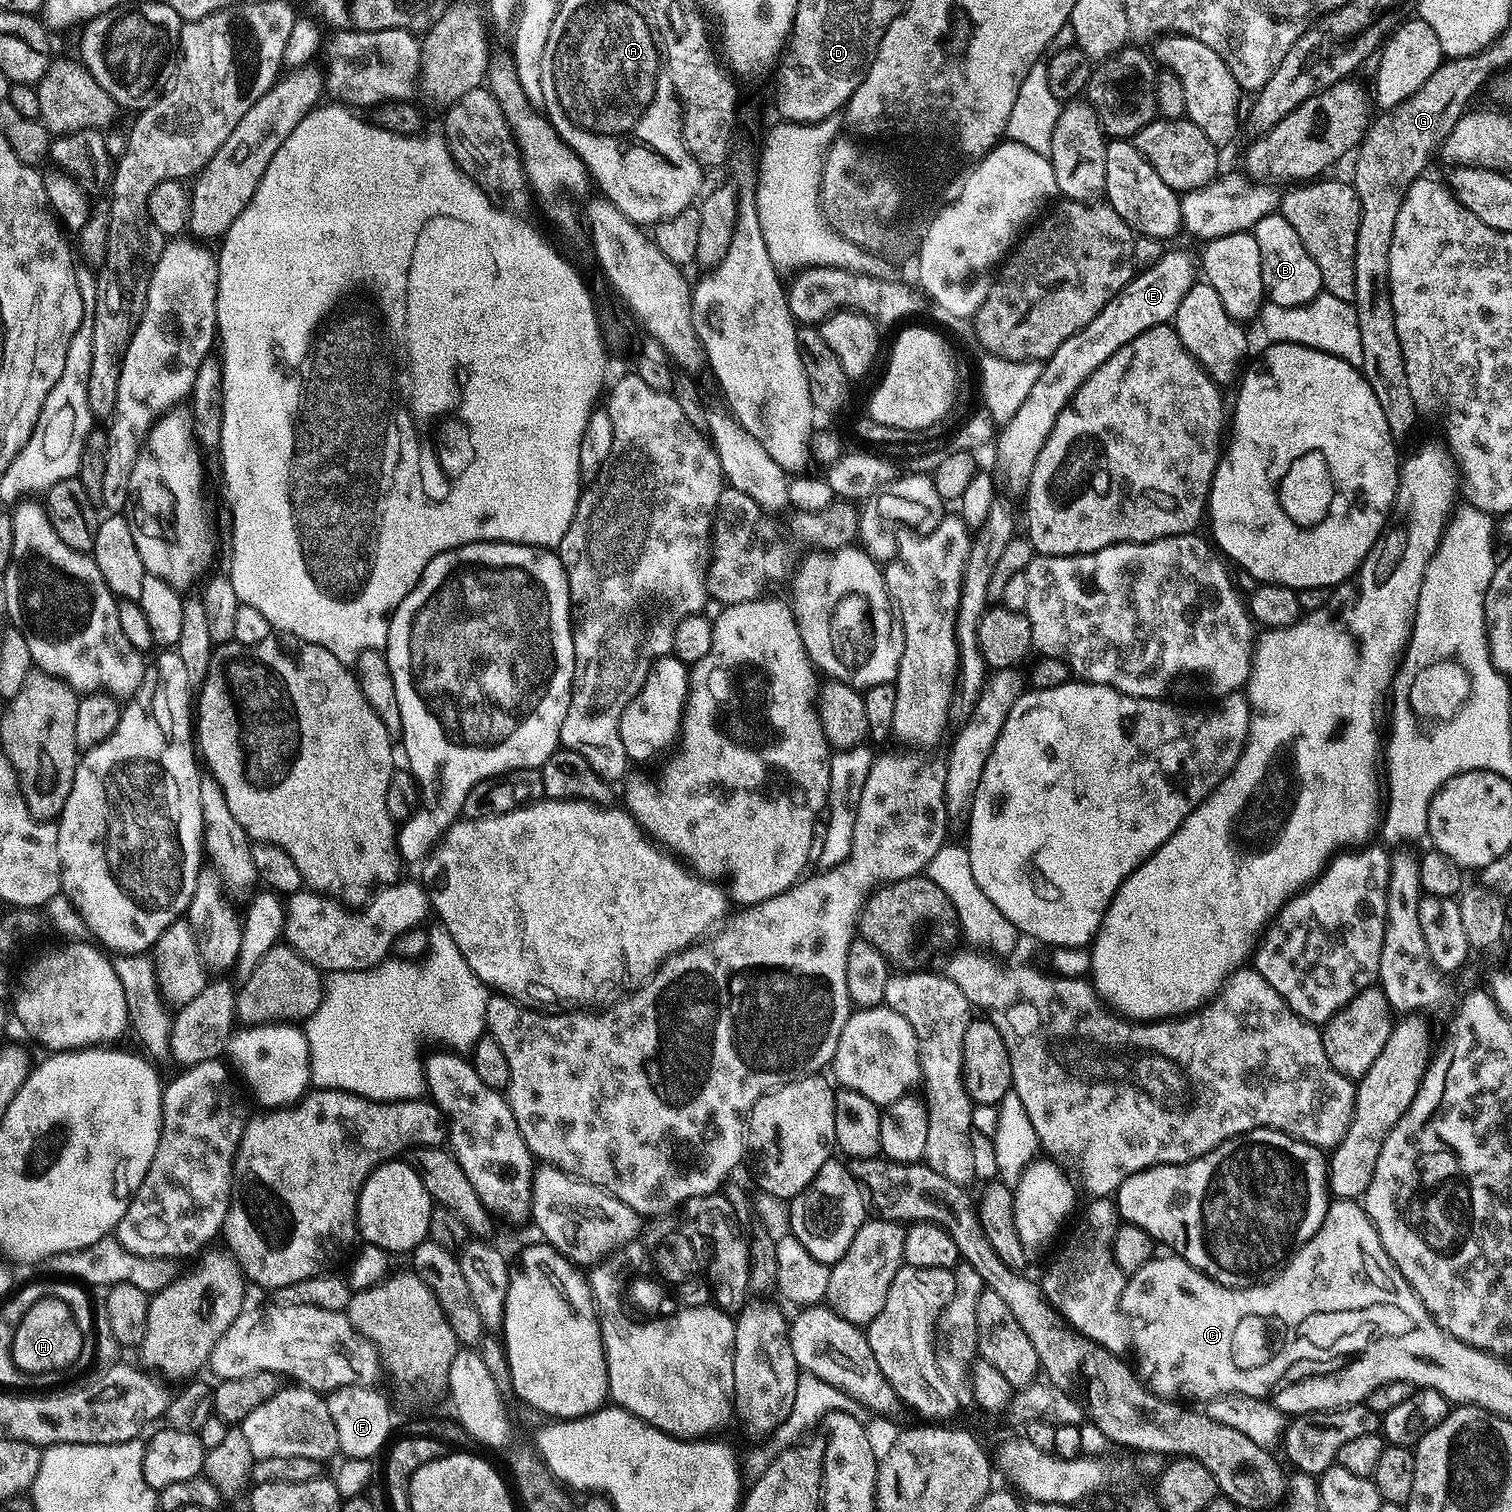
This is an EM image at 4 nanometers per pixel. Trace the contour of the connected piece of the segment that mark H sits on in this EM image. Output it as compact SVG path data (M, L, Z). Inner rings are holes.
M42 1298L22 1314L18 1330L14 1330L12 1357L23 1372L58 1372L63 1373L84 1351L84 1339L80 1321L74 1318L70 1306L58 1298Z

